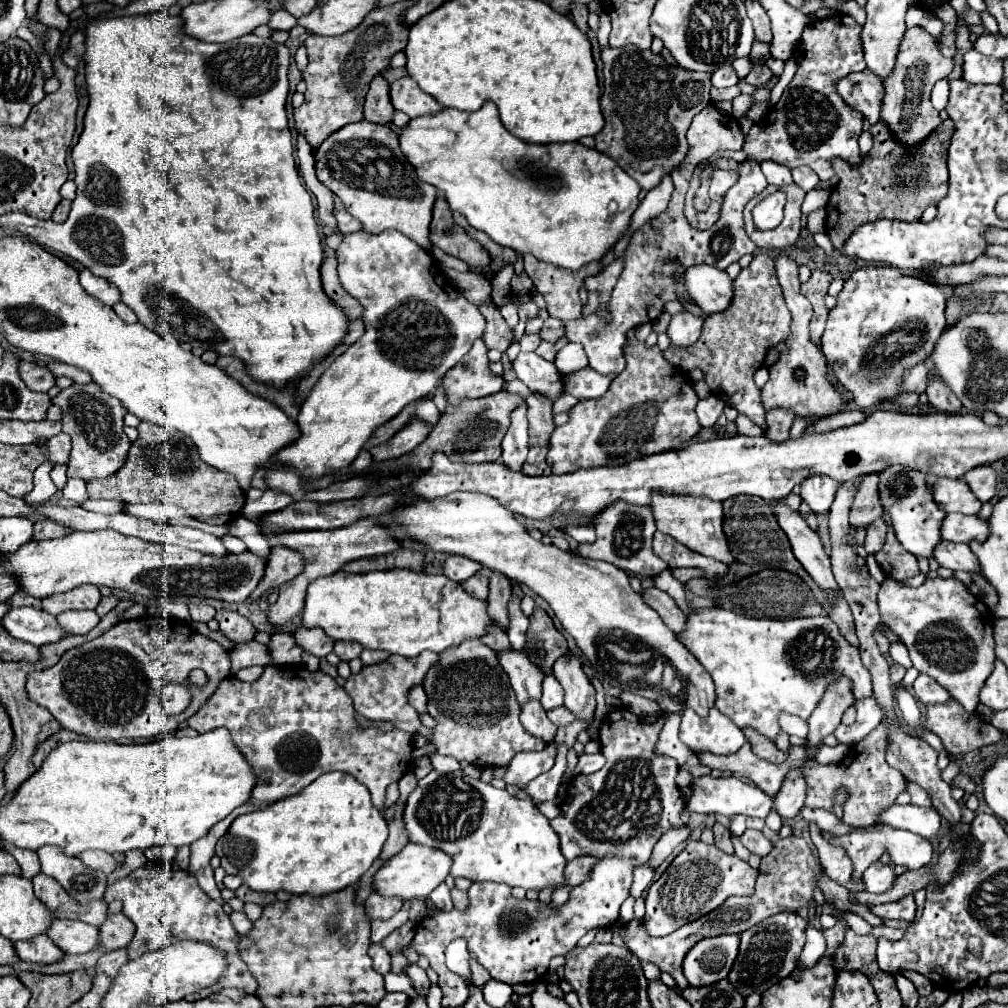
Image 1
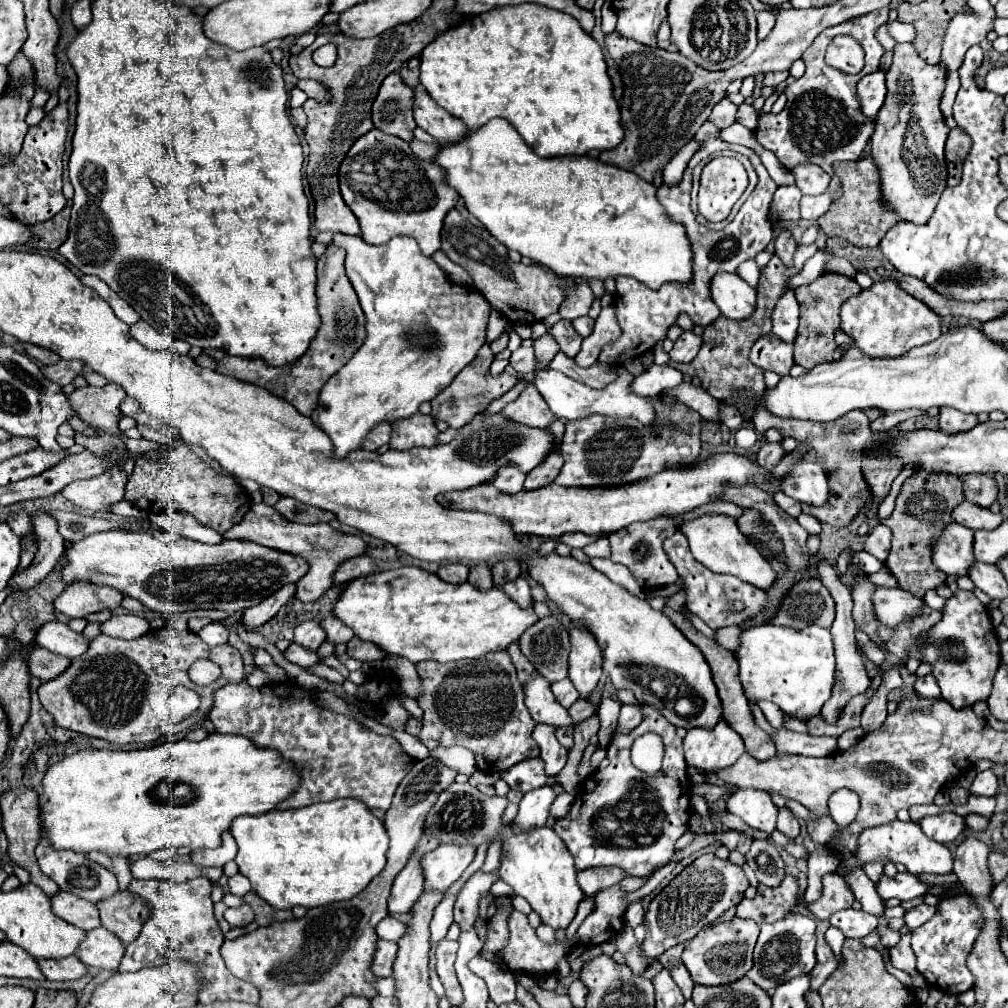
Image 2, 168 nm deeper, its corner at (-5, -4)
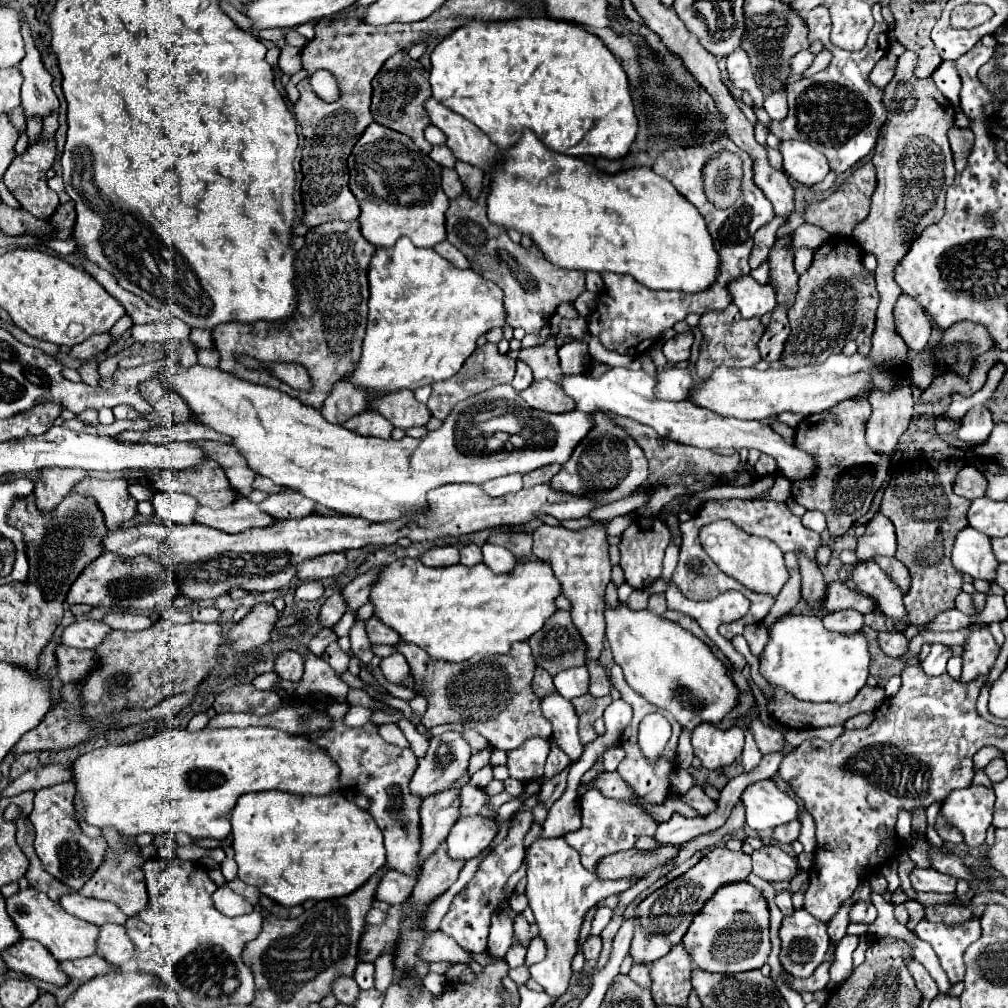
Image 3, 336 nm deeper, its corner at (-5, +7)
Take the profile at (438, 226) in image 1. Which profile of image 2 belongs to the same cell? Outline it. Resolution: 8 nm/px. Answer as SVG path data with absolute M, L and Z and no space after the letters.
M451 209L447 213L441 231L443 241L441 249L453 263L461 265L473 277L473 285L479 291L483 291L485 299L493 305L493 309L497 309L511 323L525 323L525 325L543 321L547 315L559 311L567 291L573 289L575 285L573 281L559 279L559 275L553 275L551 271L543 269L537 263L531 265L513 263L507 255L505 245L501 245L489 231L485 231L485 237L465 231L465 221L467 219L457 209Z

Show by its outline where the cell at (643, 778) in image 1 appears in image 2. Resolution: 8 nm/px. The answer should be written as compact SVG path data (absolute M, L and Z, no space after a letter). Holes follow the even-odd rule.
M628 689L618 690L617 699L623 705L641 705L643 721L629 735L619 735L611 741L607 749L607 759L611 761L609 767L599 769L585 781L571 811L563 819L557 819L553 829L571 851L579 871L601 865L617 865L629 875L643 877L675 853L675 841L687 831L691 783L683 757L683 741L677 737L675 727L659 711L655 711L655 707L639 702ZM649 731L659 733L665 743L663 767L661 773L655 775L641 773L629 759L629 749L635 737Z

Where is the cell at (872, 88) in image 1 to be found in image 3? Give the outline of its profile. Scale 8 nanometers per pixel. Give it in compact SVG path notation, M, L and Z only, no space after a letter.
M887 54L887 56L883 56L883 60L879 60L875 64L875 68L869 74L869 80L871 80L873 86L877 86L877 88L883 90L889 84L889 80L891 80L891 76L895 72L895 60L897 60L897 56Z

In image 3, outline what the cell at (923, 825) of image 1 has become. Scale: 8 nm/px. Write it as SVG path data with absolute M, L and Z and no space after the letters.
M969 786L953 790L941 806L941 818L963 834L965 844L975 848L985 842L985 830L993 818L993 790L985 786Z

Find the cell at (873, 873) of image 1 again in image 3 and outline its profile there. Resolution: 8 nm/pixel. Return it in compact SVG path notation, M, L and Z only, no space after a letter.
M913 868L909 878L911 878L911 884L917 892L953 894L955 892L955 882L957 882L953 876L935 872L933 868Z

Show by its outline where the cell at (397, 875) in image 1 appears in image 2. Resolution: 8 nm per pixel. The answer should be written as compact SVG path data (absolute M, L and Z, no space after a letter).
M443 843L435 851L427 853L421 861L425 873L425 891L447 891L447 887L455 883L469 867L475 851L477 847L471 845Z

